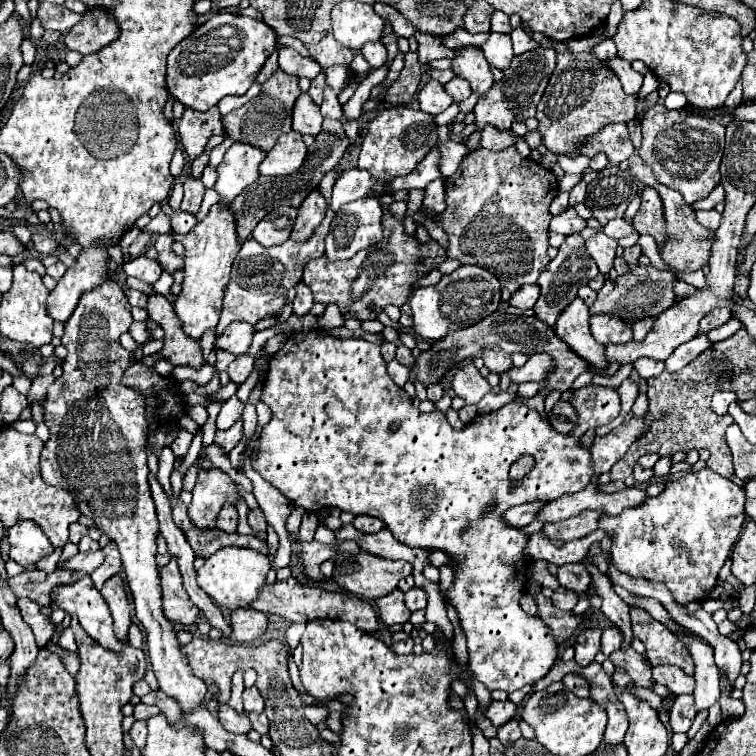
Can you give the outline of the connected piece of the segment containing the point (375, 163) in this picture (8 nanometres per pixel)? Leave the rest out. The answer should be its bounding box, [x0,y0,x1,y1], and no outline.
[358,106,438,182]

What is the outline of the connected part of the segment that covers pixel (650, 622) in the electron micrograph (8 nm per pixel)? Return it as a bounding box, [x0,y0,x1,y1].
[632,606,694,674]

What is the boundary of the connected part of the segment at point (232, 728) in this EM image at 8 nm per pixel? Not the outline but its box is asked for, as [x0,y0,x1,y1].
[218,704,252,734]

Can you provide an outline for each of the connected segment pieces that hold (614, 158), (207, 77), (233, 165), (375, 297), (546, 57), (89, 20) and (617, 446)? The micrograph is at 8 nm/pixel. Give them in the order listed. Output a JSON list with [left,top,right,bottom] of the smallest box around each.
[[576,122,634,164],[168,12,276,112],[214,144,266,208],[304,210,446,320],[474,48,556,130],[64,10,120,54],[590,418,644,476]]

